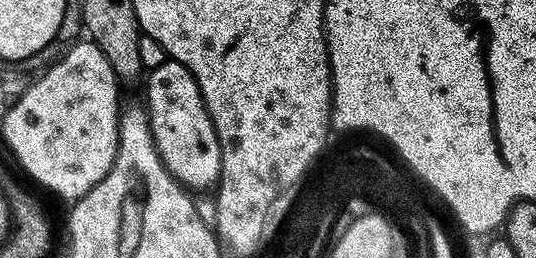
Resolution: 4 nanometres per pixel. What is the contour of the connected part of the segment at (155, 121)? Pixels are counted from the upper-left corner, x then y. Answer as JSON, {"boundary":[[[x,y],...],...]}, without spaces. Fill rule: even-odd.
{"boundary":[[[168,59],[146,74],[146,109],[151,118],[151,134],[163,165],[188,191],[207,189],[216,184],[223,172],[223,156],[213,127],[213,119],[203,102],[195,76],[185,66]]]}

